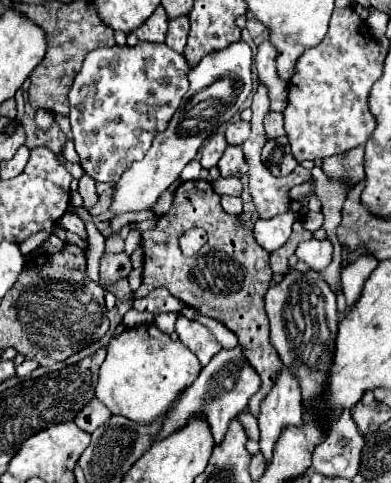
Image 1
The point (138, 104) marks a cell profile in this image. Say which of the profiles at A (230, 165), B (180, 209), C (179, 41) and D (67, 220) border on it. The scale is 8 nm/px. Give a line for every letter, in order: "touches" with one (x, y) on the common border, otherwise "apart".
A: apart
B: apart
C: touches (173, 49)
D: apart

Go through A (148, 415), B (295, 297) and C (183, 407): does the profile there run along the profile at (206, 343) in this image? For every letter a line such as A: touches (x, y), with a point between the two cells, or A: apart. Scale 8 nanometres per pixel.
A: touches (192, 352)
B: apart
C: touches (213, 357)

